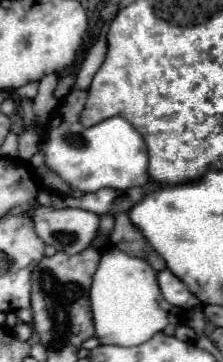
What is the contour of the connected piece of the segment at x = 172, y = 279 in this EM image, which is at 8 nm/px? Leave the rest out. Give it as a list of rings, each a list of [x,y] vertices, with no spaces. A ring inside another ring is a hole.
[[[170,270],[158,272],[158,286],[160,286],[166,302],[170,302],[172,306],[178,306],[178,308],[184,308],[184,310],[200,306],[200,300],[196,296],[192,296],[188,286],[182,280],[178,280]]]

